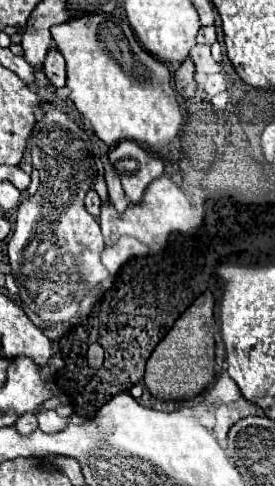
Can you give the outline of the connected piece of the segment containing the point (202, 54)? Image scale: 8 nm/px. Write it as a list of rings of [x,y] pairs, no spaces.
[[[194,45],[190,51],[190,57],[198,73],[218,73],[220,71],[220,65],[212,59],[208,45]]]

